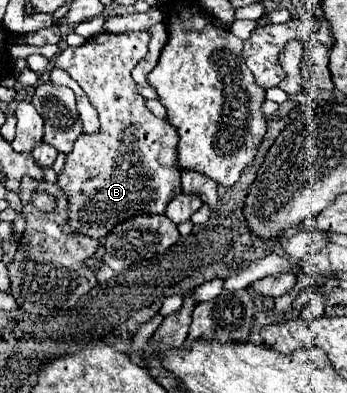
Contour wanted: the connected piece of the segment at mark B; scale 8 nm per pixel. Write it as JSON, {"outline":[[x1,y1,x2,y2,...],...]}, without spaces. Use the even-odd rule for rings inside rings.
{"outline":[[148,30,124,32,124,34,102,32,94,38,88,38,88,42,84,42,82,46,62,50,54,62,54,68,62,68,64,72,68,72,88,94,88,100,98,110,102,124,98,134,82,136,80,140,76,140,74,150,66,154,64,170,58,174,58,186,66,190,68,196,70,228,78,234,86,234,96,240,106,236,118,222,134,214,162,214,166,210,166,204,180,192,180,168,176,160,178,134,170,122,156,118,148,110,146,98,138,94,138,84,130,76,140,58,146,56,148,42,150,42]]}

